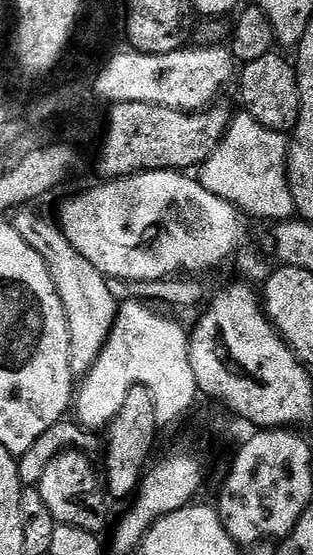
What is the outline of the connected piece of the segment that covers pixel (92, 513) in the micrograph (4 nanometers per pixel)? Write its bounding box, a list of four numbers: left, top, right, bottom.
[35,449,109,532]

